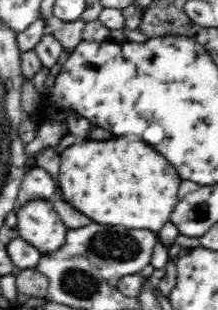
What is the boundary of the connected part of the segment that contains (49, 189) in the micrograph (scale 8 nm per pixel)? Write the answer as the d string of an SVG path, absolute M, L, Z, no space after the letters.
M33 166L23 178L16 205L21 208L23 204L31 200L51 200L55 194L56 187L53 177L47 171L43 171L43 168Z

